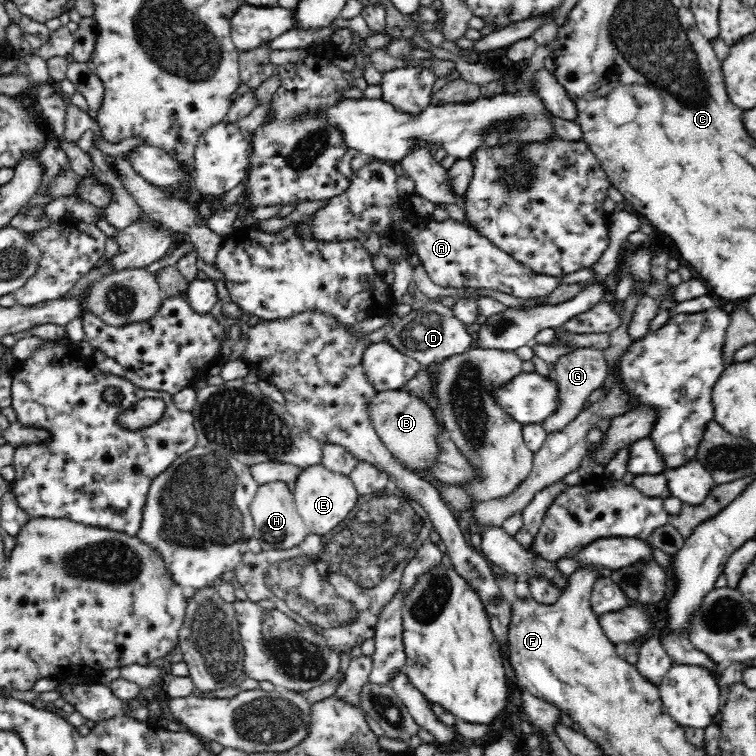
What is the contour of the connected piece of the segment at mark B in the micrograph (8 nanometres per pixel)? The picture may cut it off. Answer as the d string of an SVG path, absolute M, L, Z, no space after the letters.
M402 390L387 391L377 392L376 396L368 399L366 415L368 415L370 427L374 429L378 439L394 457L418 470L422 469L425 473L429 473L425 468L434 464L438 456L436 438L445 431L441 426L437 408L424 405L424 400L410 397Z

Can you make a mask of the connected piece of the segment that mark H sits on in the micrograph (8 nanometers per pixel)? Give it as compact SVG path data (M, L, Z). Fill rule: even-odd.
M268 482L258 487L256 496L250 504L251 516L255 523L255 538L258 538L264 551L288 551L294 549L310 532L297 512L293 493L286 482Z

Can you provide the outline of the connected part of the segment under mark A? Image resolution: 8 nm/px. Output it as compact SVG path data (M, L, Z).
M374 160L365 164L356 171L356 175L351 179L348 190L342 196L334 196L331 201L323 208L318 210L308 220L308 230L306 235L314 237L314 239L322 239L322 241L348 240L356 239L360 232L380 232L384 230L387 234L395 237L403 246L406 241L414 242L416 251L420 255L421 265L428 278L438 284L438 286L471 286L474 288L491 288L504 294L512 294L520 298L538 298L539 296L547 297L552 294L560 284L562 284L561 276L548 276L544 274L536 274L529 268L515 262L509 254L494 246L487 238L480 236L474 229L466 226L464 223L447 219L442 222L434 221L431 217L422 217L410 212L409 205L406 203L407 198L399 197L396 193L396 180L401 173L394 163Z

